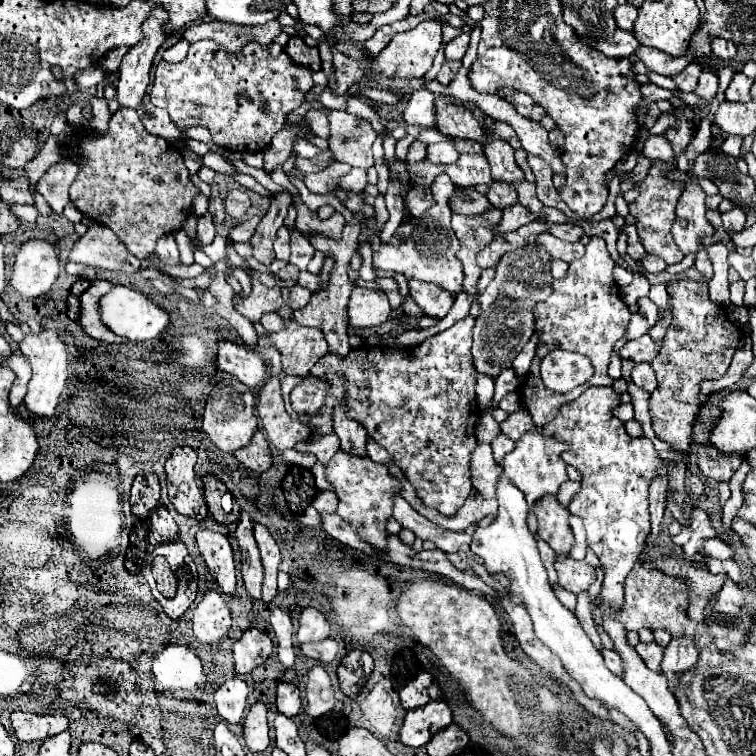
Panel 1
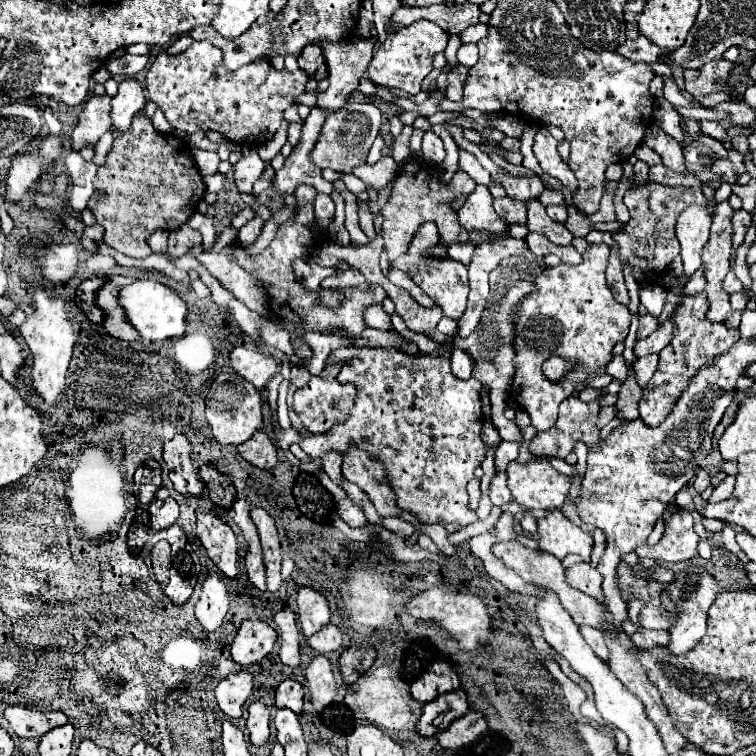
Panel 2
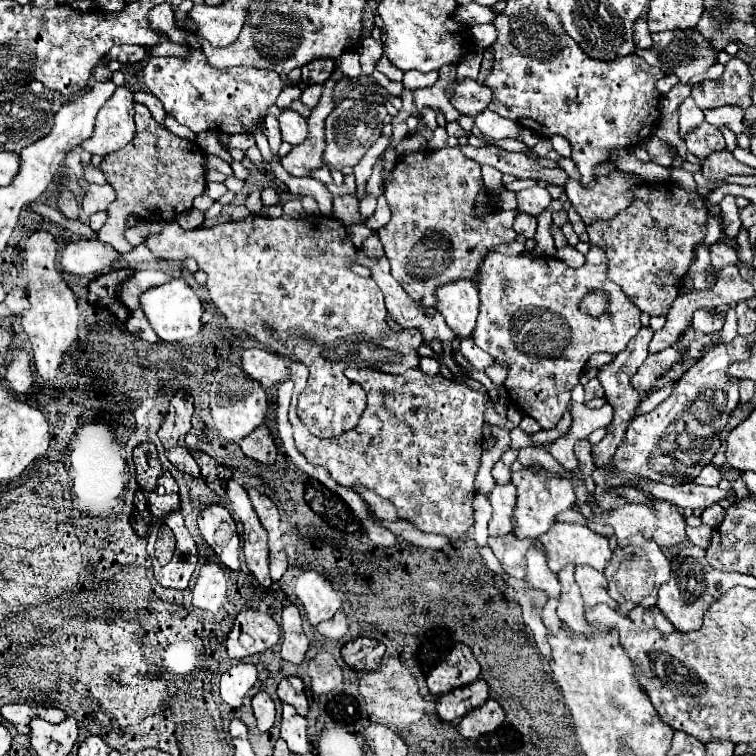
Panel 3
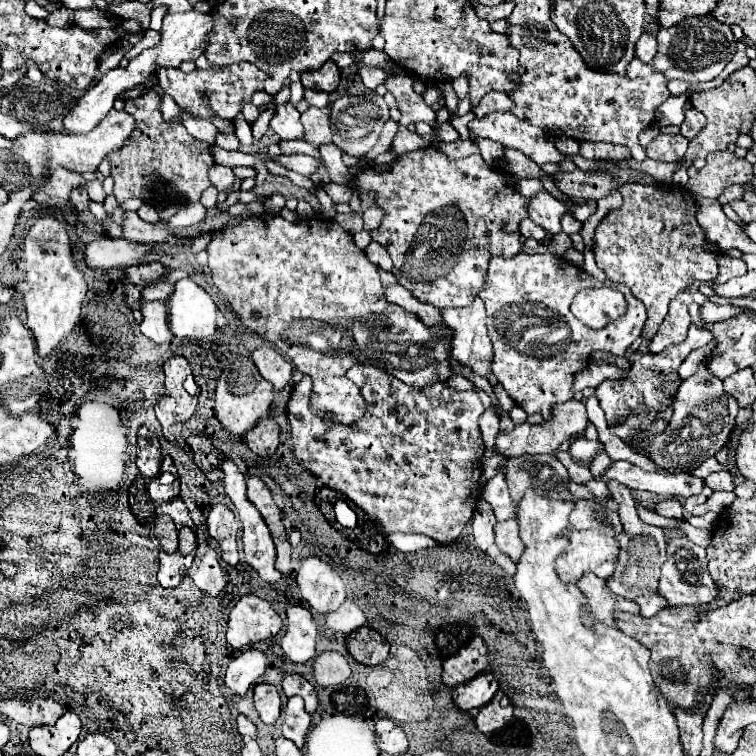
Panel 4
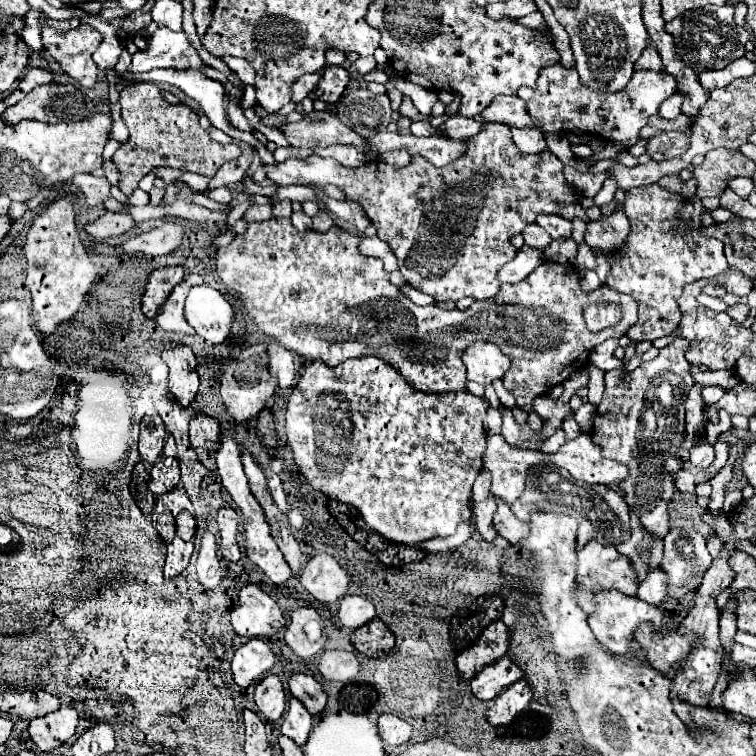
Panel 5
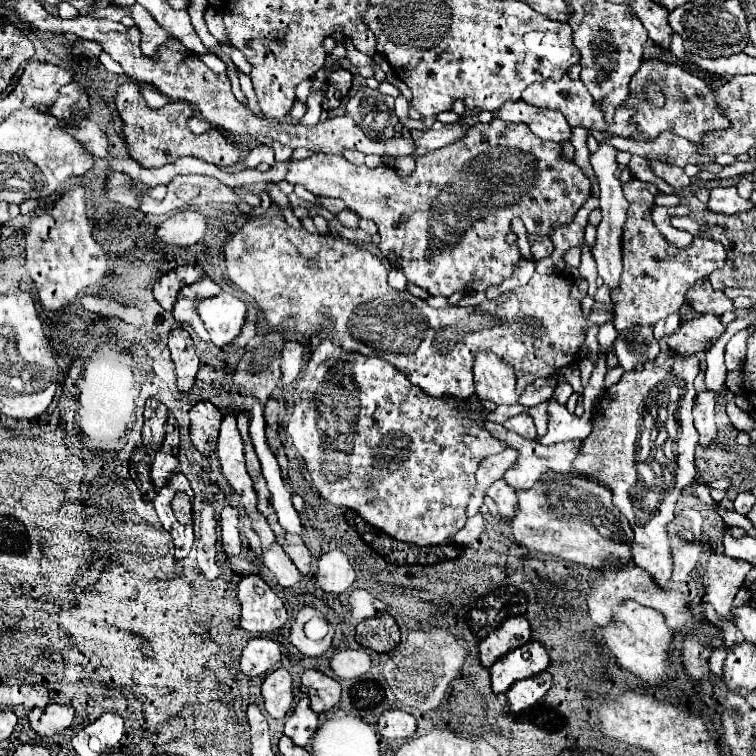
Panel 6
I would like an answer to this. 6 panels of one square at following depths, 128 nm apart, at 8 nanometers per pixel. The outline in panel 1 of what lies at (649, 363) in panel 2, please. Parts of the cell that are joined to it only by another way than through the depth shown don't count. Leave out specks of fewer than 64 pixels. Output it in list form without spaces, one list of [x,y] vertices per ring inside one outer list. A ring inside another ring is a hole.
[[[638,364],[638,366],[632,370],[632,380],[634,380],[636,386],[640,386],[640,388],[644,388],[644,390],[648,390],[648,392],[656,390],[656,386],[658,386],[656,374],[654,374],[654,370],[652,370],[650,364]]]

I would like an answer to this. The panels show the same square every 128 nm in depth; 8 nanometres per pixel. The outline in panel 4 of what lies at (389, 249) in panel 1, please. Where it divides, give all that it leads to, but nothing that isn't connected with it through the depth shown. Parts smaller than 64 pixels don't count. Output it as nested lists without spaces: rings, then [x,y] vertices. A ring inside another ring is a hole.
[[[474,296],[474,302],[466,308],[444,308],[446,326],[452,328],[452,356],[470,366],[480,376],[488,376],[492,366],[492,342],[486,334],[486,310],[484,302]]]

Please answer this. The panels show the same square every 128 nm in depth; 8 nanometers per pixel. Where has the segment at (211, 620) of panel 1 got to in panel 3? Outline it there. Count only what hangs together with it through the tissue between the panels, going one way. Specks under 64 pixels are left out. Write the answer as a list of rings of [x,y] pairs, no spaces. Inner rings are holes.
[[[206,562],[200,568],[196,586],[192,588],[196,590],[196,600],[192,600],[192,604],[196,608],[216,614],[226,602],[226,586],[228,586],[228,580],[224,570],[216,562]]]

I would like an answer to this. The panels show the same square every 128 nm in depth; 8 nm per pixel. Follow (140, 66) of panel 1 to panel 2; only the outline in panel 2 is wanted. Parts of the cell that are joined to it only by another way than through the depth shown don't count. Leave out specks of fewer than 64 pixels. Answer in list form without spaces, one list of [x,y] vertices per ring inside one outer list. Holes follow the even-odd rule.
[[[122,80],[118,86],[118,94],[112,98],[112,134],[118,136],[120,132],[128,130],[132,116],[142,112],[146,104],[144,90],[138,80]]]

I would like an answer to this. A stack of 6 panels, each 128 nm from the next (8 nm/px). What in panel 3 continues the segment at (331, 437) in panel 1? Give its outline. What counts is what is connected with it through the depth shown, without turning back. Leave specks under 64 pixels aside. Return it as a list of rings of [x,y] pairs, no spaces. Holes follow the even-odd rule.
[[[352,486],[352,490],[354,490],[356,494],[360,494],[362,498],[366,498],[366,502],[370,502],[370,506],[374,508],[374,514],[376,514],[378,518],[382,518],[382,520],[402,520],[402,518],[396,514],[394,506],[392,506],[388,500],[380,498],[380,496],[378,496],[376,492],[372,492],[370,488],[366,488],[366,486]]]

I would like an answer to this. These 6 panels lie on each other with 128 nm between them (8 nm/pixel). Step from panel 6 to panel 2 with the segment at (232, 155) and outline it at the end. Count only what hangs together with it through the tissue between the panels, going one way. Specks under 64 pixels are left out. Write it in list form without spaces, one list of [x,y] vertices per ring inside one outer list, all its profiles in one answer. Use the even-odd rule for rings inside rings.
[[[144,114],[132,118],[132,126],[114,138],[106,164],[98,168],[94,178],[94,194],[88,208],[104,226],[104,242],[130,258],[146,258],[152,254],[148,238],[156,230],[176,230],[188,222],[204,196],[202,178],[194,166],[188,146],[176,136],[158,134]],[[104,192],[104,198],[96,194]]]

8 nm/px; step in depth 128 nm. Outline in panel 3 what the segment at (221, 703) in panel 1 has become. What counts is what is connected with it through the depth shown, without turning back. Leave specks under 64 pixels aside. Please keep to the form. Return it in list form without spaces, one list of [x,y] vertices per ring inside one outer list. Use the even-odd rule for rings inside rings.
[[[240,662],[240,664],[232,666],[220,678],[220,696],[222,696],[222,700],[228,706],[232,706],[234,710],[238,710],[242,706],[244,696],[256,684],[256,680],[258,680],[258,672],[252,664]]]

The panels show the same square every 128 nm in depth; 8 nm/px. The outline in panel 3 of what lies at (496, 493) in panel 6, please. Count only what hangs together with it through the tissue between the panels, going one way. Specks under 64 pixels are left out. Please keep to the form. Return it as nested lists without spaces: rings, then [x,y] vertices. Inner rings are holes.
[[[514,534],[508,536],[498,536],[498,538],[488,538],[488,546],[500,560],[502,568],[514,576],[514,578],[526,578],[526,558],[524,554],[528,552],[530,546],[535,546],[546,555],[546,549],[538,540],[520,540]]]

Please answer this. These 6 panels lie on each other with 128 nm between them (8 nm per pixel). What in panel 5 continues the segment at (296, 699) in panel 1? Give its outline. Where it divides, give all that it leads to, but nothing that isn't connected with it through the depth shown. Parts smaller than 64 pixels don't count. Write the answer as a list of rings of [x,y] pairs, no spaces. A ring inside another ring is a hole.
[[[294,674],[288,680],[288,690],[292,696],[296,696],[298,700],[304,702],[304,706],[310,714],[318,714],[326,704],[326,692],[324,692],[322,684],[316,682],[308,674]]]

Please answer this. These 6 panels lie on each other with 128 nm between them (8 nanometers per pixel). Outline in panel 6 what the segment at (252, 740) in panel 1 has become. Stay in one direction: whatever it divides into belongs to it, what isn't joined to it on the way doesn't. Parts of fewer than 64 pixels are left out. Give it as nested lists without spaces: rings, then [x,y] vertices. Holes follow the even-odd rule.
[[[276,668],[262,682],[264,708],[272,718],[284,718],[292,706],[292,678],[284,668]]]

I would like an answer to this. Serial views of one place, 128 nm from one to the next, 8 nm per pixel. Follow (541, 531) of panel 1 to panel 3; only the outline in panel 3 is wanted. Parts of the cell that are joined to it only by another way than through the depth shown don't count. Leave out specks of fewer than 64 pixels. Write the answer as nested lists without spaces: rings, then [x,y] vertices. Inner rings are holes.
[[[556,522],[548,532],[538,536],[548,550],[548,566],[552,572],[560,572],[566,564],[588,564],[596,570],[604,570],[612,558],[608,540],[594,534],[584,524]]]

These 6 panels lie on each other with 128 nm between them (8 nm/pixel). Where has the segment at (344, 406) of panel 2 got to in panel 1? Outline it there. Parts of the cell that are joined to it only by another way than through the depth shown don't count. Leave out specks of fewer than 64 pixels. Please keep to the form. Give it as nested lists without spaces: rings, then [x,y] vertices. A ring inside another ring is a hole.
[[[304,378],[302,384],[298,384],[292,390],[292,394],[290,394],[292,408],[298,414],[302,414],[302,412],[314,414],[324,404],[326,392],[328,392],[328,384],[324,384],[322,380],[318,380],[318,378]]]

